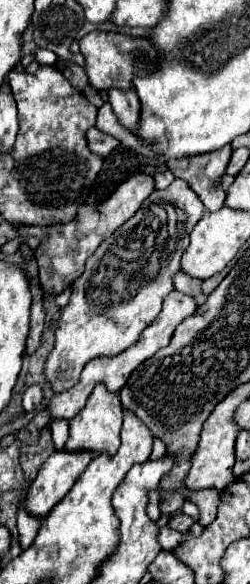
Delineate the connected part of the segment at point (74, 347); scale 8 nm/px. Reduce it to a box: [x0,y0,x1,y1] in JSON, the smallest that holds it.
[44,178,206,394]

